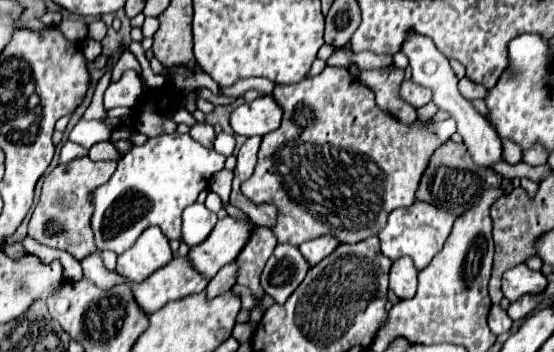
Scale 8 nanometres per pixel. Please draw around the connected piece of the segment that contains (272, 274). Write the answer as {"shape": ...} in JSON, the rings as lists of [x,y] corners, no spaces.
{"shape":[[[278,243],[262,271],[260,285],[264,293],[272,295],[274,301],[282,305],[294,293],[294,289],[304,281],[308,271],[310,265],[304,263],[304,257],[298,247]]]}

